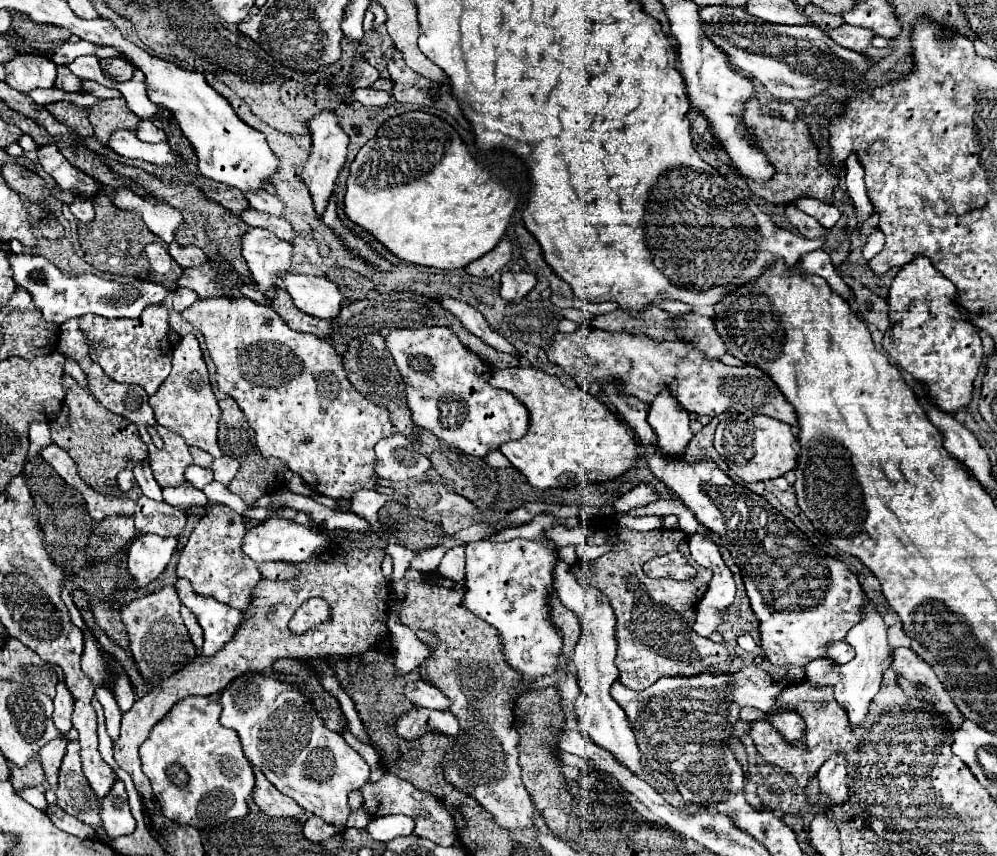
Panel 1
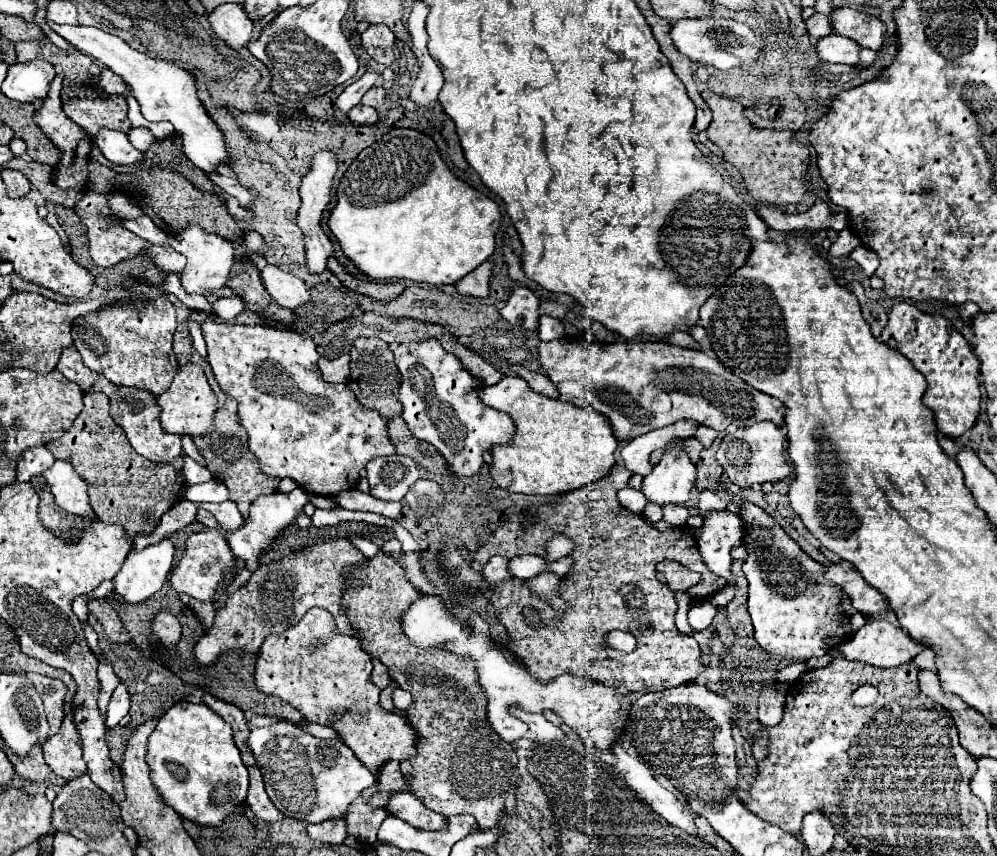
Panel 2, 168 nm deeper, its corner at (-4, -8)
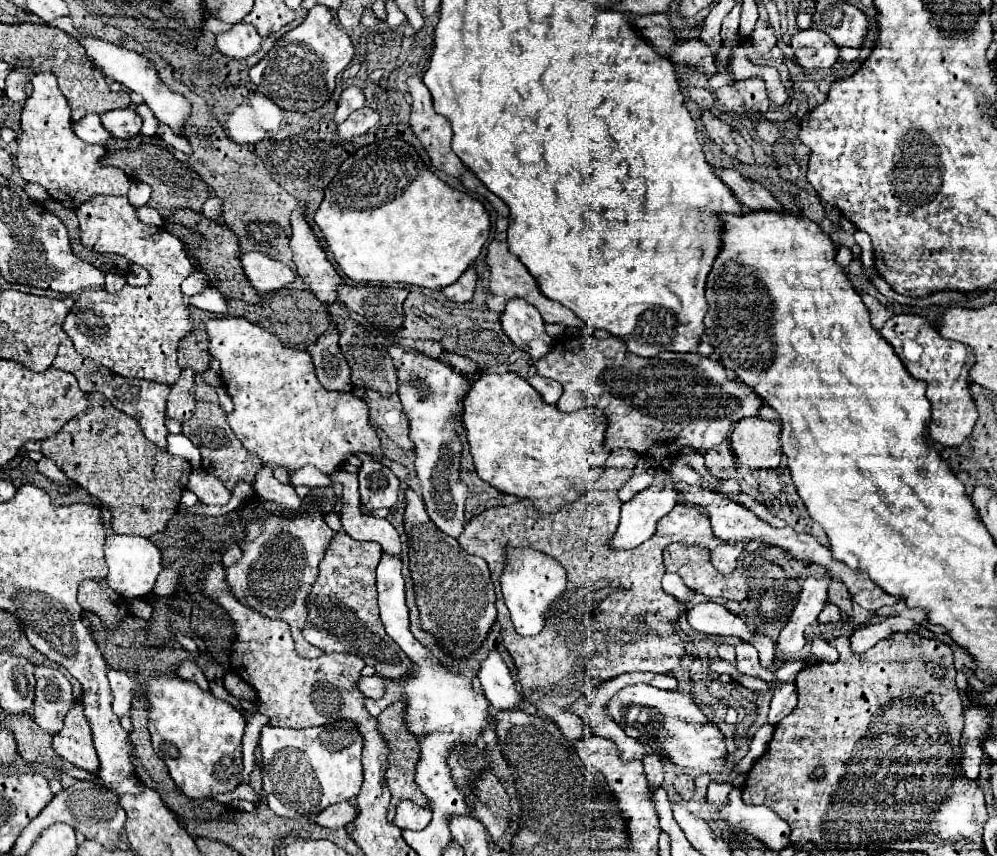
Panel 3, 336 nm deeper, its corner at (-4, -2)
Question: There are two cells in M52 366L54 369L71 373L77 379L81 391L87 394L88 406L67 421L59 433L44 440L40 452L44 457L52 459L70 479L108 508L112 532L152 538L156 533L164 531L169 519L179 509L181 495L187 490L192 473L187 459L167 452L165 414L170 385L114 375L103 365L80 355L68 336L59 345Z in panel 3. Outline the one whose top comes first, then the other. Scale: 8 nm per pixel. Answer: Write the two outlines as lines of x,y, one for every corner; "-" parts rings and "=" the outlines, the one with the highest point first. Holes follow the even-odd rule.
68,336
59,345
57,357
53,360
52,366
54,369
61,369
61,371
71,373
77,379
81,391
84,391
85,394
99,392
105,395
118,411
122,411
129,417
136,419
146,439
157,445
159,449
167,452
168,433
165,414
167,398
170,395
170,385
114,375
103,365
80,355
=
99,392
88,393
87,401
85,410
67,421
55,436
43,441
40,452
44,457
52,459
70,479
108,508
112,532
152,538
165,530
169,519
178,511
181,495
187,490
192,467
187,459
171,455
146,439
136,419
118,411
105,395

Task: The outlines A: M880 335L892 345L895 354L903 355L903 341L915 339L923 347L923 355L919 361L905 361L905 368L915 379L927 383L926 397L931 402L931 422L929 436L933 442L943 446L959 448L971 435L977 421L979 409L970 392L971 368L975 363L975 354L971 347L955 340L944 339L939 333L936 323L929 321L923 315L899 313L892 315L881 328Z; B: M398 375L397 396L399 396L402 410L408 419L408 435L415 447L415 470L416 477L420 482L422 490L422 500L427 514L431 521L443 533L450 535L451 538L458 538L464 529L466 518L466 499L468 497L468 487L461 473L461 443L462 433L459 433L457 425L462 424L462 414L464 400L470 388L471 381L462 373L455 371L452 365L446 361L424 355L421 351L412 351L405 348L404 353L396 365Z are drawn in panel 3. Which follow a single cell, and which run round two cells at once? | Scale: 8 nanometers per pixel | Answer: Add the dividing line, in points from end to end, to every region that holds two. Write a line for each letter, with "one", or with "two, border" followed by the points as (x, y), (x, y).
A: one
B: one

